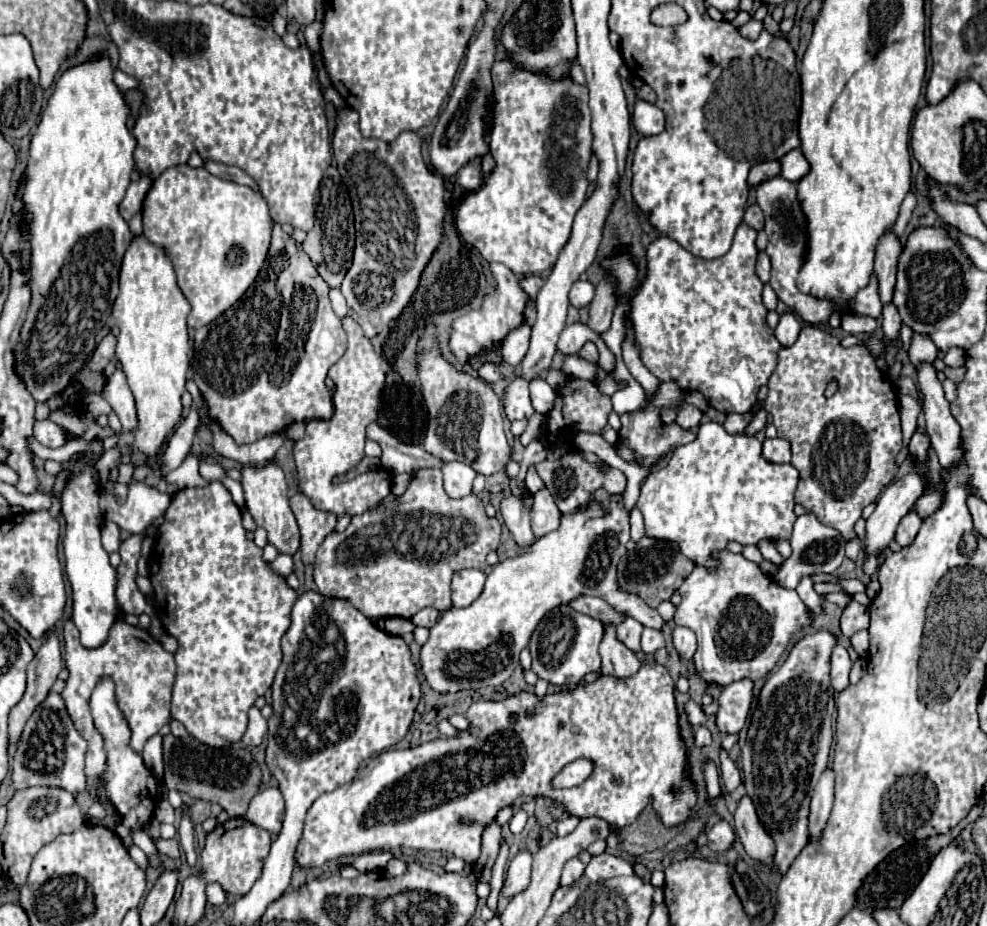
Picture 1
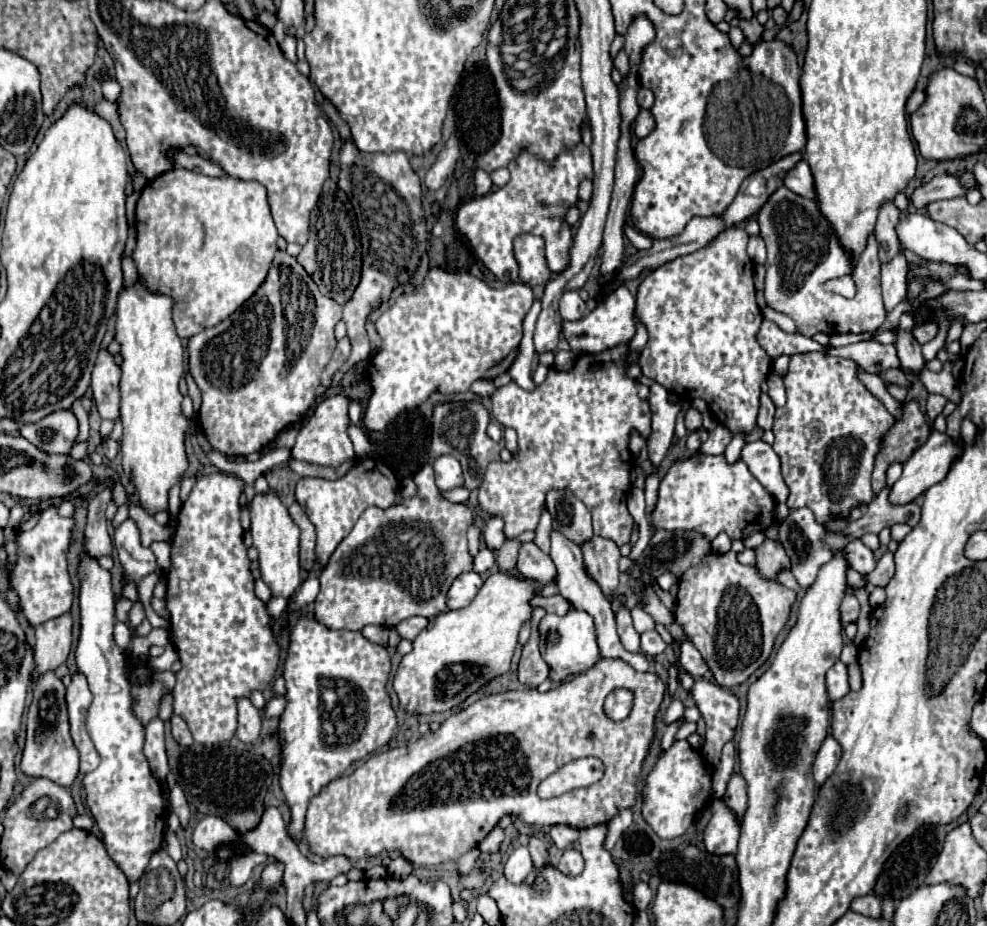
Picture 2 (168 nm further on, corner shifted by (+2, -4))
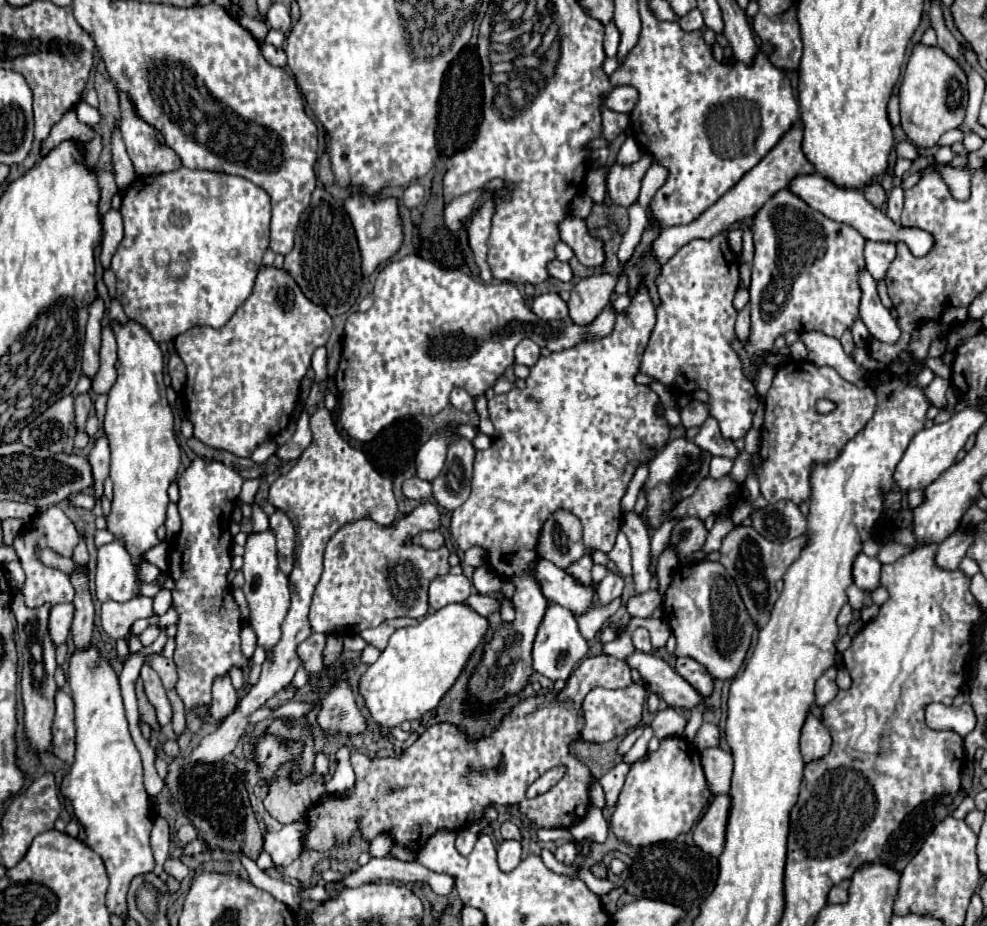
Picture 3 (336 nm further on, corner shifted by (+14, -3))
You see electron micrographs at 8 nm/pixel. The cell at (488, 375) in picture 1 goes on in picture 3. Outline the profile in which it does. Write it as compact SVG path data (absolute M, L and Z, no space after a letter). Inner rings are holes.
M454 388L452 394L450 394L450 402L458 410L464 410L464 412L472 412L474 410L474 400L472 400L472 396L464 388Z

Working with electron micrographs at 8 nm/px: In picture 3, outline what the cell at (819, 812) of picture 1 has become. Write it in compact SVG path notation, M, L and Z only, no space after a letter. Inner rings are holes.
M812 714L806 718L806 724L802 728L802 738L800 738L800 752L804 762L812 762L818 760L822 756L826 756L832 748L832 738L830 732L822 726L822 722L818 718L814 718Z

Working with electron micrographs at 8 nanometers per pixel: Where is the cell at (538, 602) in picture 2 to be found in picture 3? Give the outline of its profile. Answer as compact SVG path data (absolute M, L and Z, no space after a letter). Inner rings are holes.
M472 594L466 604L472 606L476 612L480 612L482 616L490 616L492 612L498 612L502 608L504 598L502 596L488 596L488 594Z

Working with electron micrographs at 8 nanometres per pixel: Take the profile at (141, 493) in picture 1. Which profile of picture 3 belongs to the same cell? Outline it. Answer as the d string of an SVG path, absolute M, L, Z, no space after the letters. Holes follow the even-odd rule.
M118 540L98 548L98 568L94 584L96 598L100 602L128 602L136 596L154 596L160 590L158 584L140 582L130 552Z

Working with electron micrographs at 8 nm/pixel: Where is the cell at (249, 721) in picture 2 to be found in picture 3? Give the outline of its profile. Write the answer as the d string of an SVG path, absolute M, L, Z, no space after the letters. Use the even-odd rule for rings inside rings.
M224 676L220 680L216 680L216 684L212 686L212 708L210 708L210 716L218 722L224 722L228 714L234 712L238 704L238 692L236 688L230 684L230 678Z

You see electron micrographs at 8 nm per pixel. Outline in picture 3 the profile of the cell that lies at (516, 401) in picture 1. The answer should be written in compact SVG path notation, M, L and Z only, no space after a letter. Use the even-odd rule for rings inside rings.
M642 288L632 298L628 312L616 316L610 336L604 340L580 342L570 350L552 352L546 358L540 356L526 378L524 390L514 388L488 400L490 420L494 422L496 432L492 436L492 446L476 452L472 492L470 498L452 512L450 534L458 542L460 550L468 550L472 546L486 548L490 568L498 576L510 578L516 584L516 620L512 624L502 624L496 630L494 640L484 646L484 658L468 682L470 700L474 702L488 704L510 696L522 690L532 674L532 642L548 608L548 600L542 596L532 572L528 572L528 566L536 558L534 546L544 520L556 508L570 510L582 522L586 548L608 554L614 548L616 534L622 526L620 498L624 496L634 470L640 462L652 460L668 440L668 422L654 414L654 406L660 402L658 396L648 386L634 382L640 356L648 344L654 324L654 304L650 302L646 288Z

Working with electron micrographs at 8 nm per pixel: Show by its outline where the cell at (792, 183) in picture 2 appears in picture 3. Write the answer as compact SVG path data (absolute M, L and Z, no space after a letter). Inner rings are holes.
M798 174L794 176L790 182L788 182L788 190L794 192L796 196L800 196L810 208L822 212L824 216L836 220L836 222L844 222L844 224L850 224L854 226L866 240L874 240L874 242L904 242L908 246L908 250L914 254L914 256L926 256L936 240L930 232L922 230L922 228L908 228L908 226L902 226L902 224L896 224L894 220L890 220L886 216L886 212L878 210L878 208L872 208L872 204L868 204L868 200L864 198L864 194L860 190L846 190L846 188L838 188L836 184L832 184L830 180L826 180L824 176L820 174Z

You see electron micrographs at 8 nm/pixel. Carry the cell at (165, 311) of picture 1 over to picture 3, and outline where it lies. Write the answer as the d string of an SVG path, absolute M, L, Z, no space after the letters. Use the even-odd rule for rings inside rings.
M126 320L124 324L112 322L114 336L118 340L118 378L108 392L108 406L104 418L104 432L110 444L110 478L114 482L114 500L112 512L106 518L108 530L128 548L132 554L134 564L140 564L140 556L156 546L160 540L156 538L156 530L166 520L166 506L168 506L168 486L176 478L180 466L180 446L174 438L174 414L166 398L164 386L164 354L160 346L154 342L146 326L136 320Z

